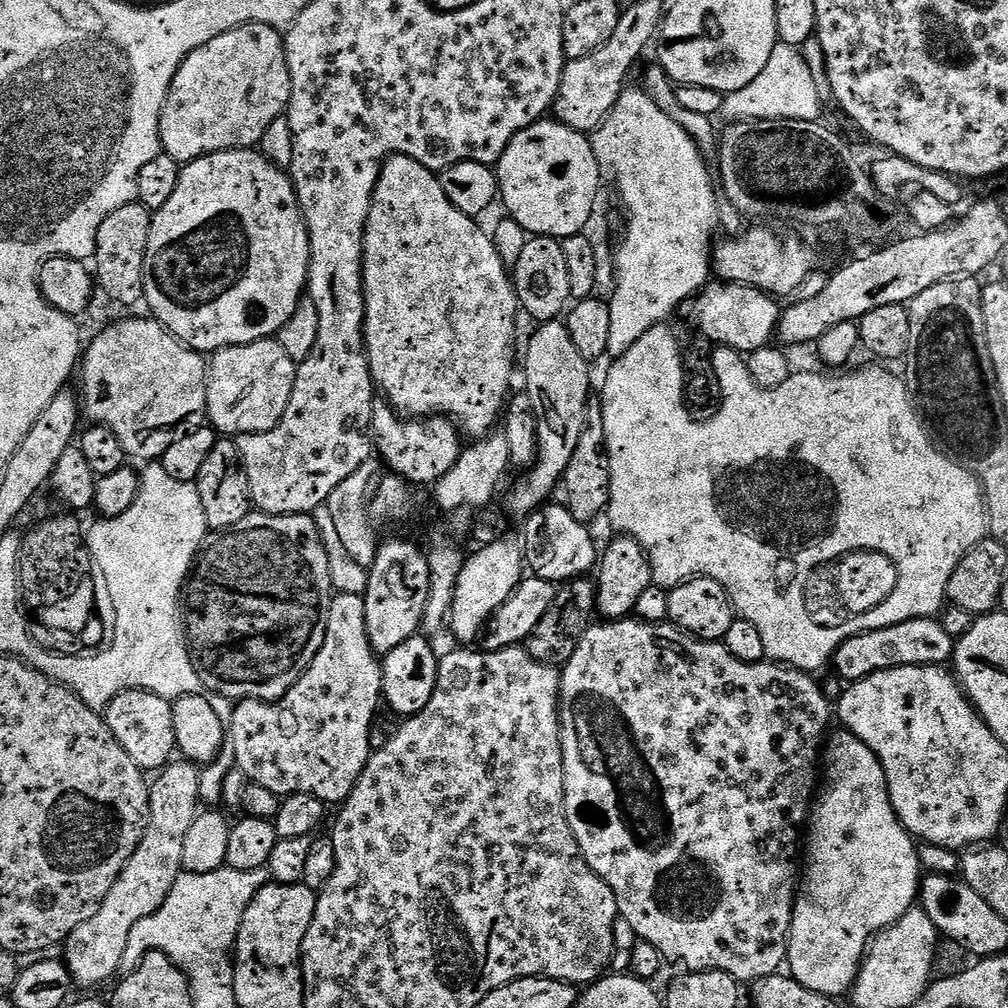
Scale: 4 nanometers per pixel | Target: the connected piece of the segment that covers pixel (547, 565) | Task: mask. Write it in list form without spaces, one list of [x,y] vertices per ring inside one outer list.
[[[549,502],[543,508],[531,513],[523,521],[524,540],[522,551],[531,575],[537,580],[549,580],[557,586],[589,575],[588,571],[598,564],[596,540],[592,528],[584,524],[563,503]]]

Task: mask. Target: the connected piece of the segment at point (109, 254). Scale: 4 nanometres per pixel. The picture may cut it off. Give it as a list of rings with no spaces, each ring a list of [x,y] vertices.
[[[127,204],[110,214],[98,232],[94,257],[94,279],[101,293],[105,292],[116,304],[132,308],[144,300],[144,263],[148,253],[148,239],[153,213],[143,204]]]

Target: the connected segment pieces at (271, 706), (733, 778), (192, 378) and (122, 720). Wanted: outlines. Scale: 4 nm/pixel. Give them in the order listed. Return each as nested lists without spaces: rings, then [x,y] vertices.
[[[337,591],[332,598],[330,614],[328,615],[328,629],[322,650],[314,658],[314,662],[304,671],[300,681],[289,690],[288,695],[279,702],[265,702],[262,700],[246,700],[237,703],[232,709],[232,718],[230,721],[230,748],[236,751],[235,767],[243,773],[253,785],[265,787],[279,798],[285,796],[296,796],[299,792],[307,796],[313,796],[323,800],[325,805],[339,805],[348,799],[348,796],[356,788],[360,781],[360,775],[364,773],[364,768],[372,759],[374,745],[372,745],[372,719],[376,716],[376,707],[382,704],[382,693],[384,691],[384,674],[382,671],[381,661],[378,654],[373,650],[372,643],[368,637],[368,627],[366,626],[366,614],[364,613],[364,598],[354,593],[344,593]]]
[[[640,618],[614,620],[604,622],[601,628],[599,626],[589,628],[582,638],[578,650],[563,665],[560,690],[560,737],[564,751],[566,818],[574,830],[574,838],[578,838],[578,846],[582,850],[586,862],[592,867],[594,874],[598,874],[598,878],[602,878],[606,882],[606,886],[610,886],[610,890],[614,890],[623,920],[633,927],[641,941],[656,947],[669,965],[670,963],[681,964],[688,972],[725,972],[741,982],[764,980],[768,976],[777,975],[785,967],[788,958],[788,936],[792,933],[792,912],[796,909],[796,897],[802,884],[802,841],[805,839],[806,829],[810,823],[810,809],[813,807],[814,797],[817,795],[818,785],[822,780],[822,753],[826,748],[826,737],[829,735],[828,723],[831,722],[832,716],[834,720],[833,701],[824,693],[821,681],[819,679],[816,681],[816,679],[815,675],[800,672],[797,668],[790,668],[775,662],[747,664],[734,658],[734,654],[730,654],[730,650],[723,642],[698,640],[671,622],[645,623]]]
[[[155,318],[124,320],[117,328],[104,328],[82,352],[82,367],[78,376],[84,379],[82,408],[93,425],[107,428],[122,442],[125,453],[148,456],[156,444],[151,438],[155,432],[176,428],[191,416],[203,417],[208,411],[209,361],[199,352],[187,348],[174,334],[170,334]]]
[[[139,690],[120,692],[108,703],[106,719],[114,738],[141,770],[163,769],[177,755],[172,704],[164,697]]]

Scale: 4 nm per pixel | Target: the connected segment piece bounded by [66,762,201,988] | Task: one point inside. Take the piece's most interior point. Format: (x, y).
(95, 951)

